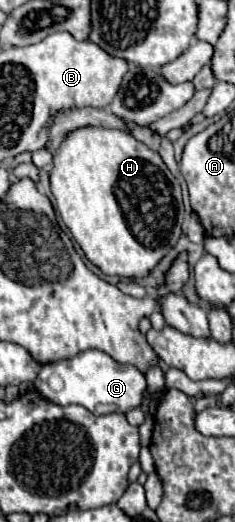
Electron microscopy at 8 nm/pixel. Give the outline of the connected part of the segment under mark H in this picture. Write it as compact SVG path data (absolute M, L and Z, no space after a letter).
M74 130L54 156L50 186L64 224L70 228L86 258L106 276L146 278L182 236L184 204L178 180L170 174L158 152L148 150L142 142L122 130Z

